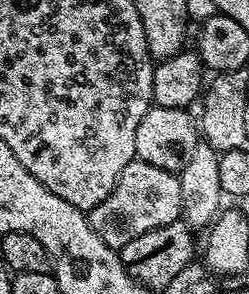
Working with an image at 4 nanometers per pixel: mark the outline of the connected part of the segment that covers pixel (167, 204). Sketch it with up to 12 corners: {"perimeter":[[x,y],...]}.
{"perimeter":[[130,162],[88,211],[124,244],[182,218],[178,174]]}

